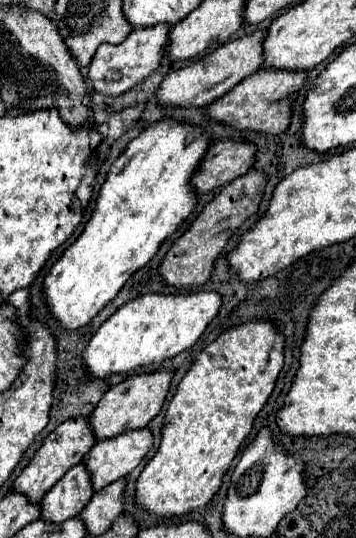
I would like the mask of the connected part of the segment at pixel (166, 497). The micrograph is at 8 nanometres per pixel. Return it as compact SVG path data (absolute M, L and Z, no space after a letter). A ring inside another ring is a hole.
M252 319L248 323L232 327L224 331L208 347L204 347L202 353L196 357L194 365L190 367L190 371L180 381L176 395L168 405L160 447L152 461L144 467L136 483L138 507L162 517L184 515L188 511L204 507L220 489L222 477L234 461L242 441L252 431L256 415L262 411L270 393L274 391L282 365L284 341L280 341L280 331L268 319Z

